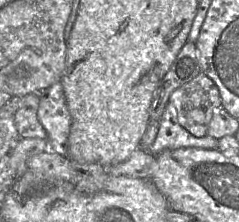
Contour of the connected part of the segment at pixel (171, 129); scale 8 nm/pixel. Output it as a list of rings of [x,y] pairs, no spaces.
[[[168,102],[161,119],[159,120],[159,129],[156,138],[148,149],[155,157],[165,150],[174,150],[180,148],[198,148],[204,150],[218,149],[218,140],[206,135],[197,138],[186,131],[177,119],[175,107]]]

